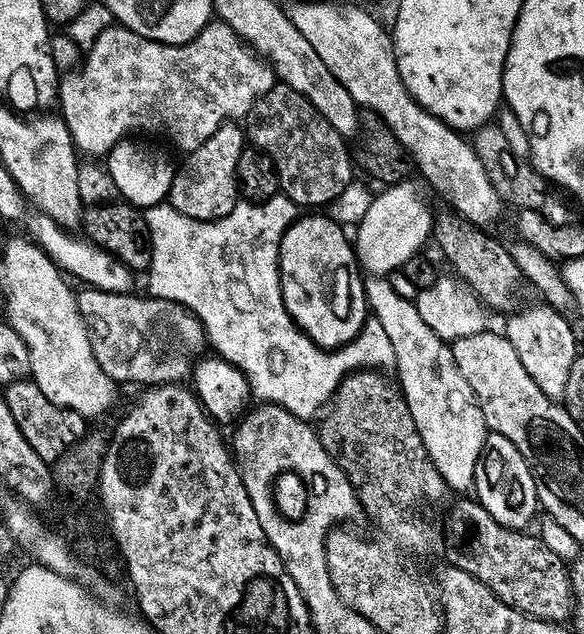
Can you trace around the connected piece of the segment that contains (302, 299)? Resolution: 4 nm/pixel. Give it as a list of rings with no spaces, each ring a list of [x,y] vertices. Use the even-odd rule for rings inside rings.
[[[307,213],[304,219],[296,221],[283,232],[279,246],[279,272],[283,282],[283,300],[295,324],[307,334],[318,347],[333,351],[353,342],[368,326],[369,304],[365,279],[360,274],[357,251],[347,240],[347,235],[327,216],[327,213]],[[311,291],[316,295],[315,307],[311,307]]]

